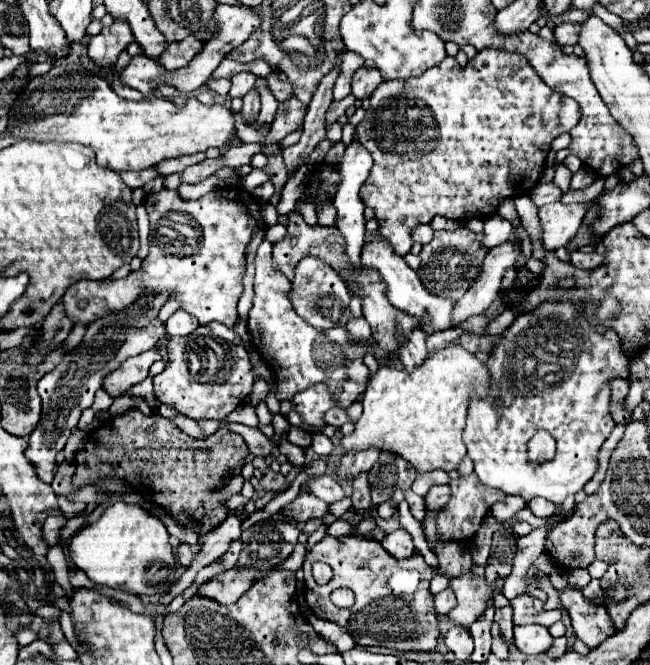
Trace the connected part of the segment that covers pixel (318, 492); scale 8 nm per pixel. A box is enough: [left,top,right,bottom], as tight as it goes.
[308,476,344,504]

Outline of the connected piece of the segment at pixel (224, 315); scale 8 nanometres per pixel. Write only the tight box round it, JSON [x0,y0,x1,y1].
[62,186,264,328]

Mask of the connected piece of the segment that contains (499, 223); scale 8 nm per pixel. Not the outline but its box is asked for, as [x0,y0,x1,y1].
[482,214,514,248]

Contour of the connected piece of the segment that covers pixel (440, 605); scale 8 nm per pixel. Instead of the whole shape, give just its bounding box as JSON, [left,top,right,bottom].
[434,588,456,614]

